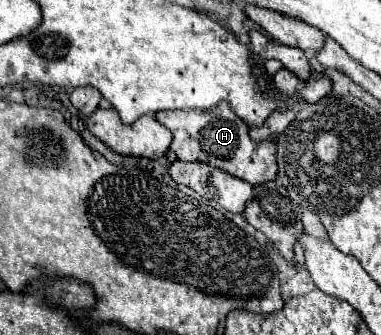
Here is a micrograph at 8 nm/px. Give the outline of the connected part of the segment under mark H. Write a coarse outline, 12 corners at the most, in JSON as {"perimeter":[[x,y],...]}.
{"perimeter":[[220,102],[162,110],[178,160],[252,186],[276,180],[276,140],[254,142]]}

